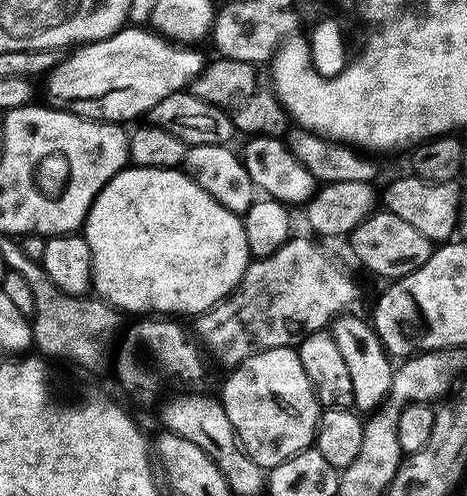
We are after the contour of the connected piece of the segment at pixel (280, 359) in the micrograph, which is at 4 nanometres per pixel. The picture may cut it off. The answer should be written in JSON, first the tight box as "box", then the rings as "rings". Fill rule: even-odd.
{"box":[222,348,322,469],"rings":[[[297,348],[256,350],[231,371],[224,383],[222,402],[244,454],[260,467],[271,469],[315,444],[322,408],[306,369],[302,369]]]}

